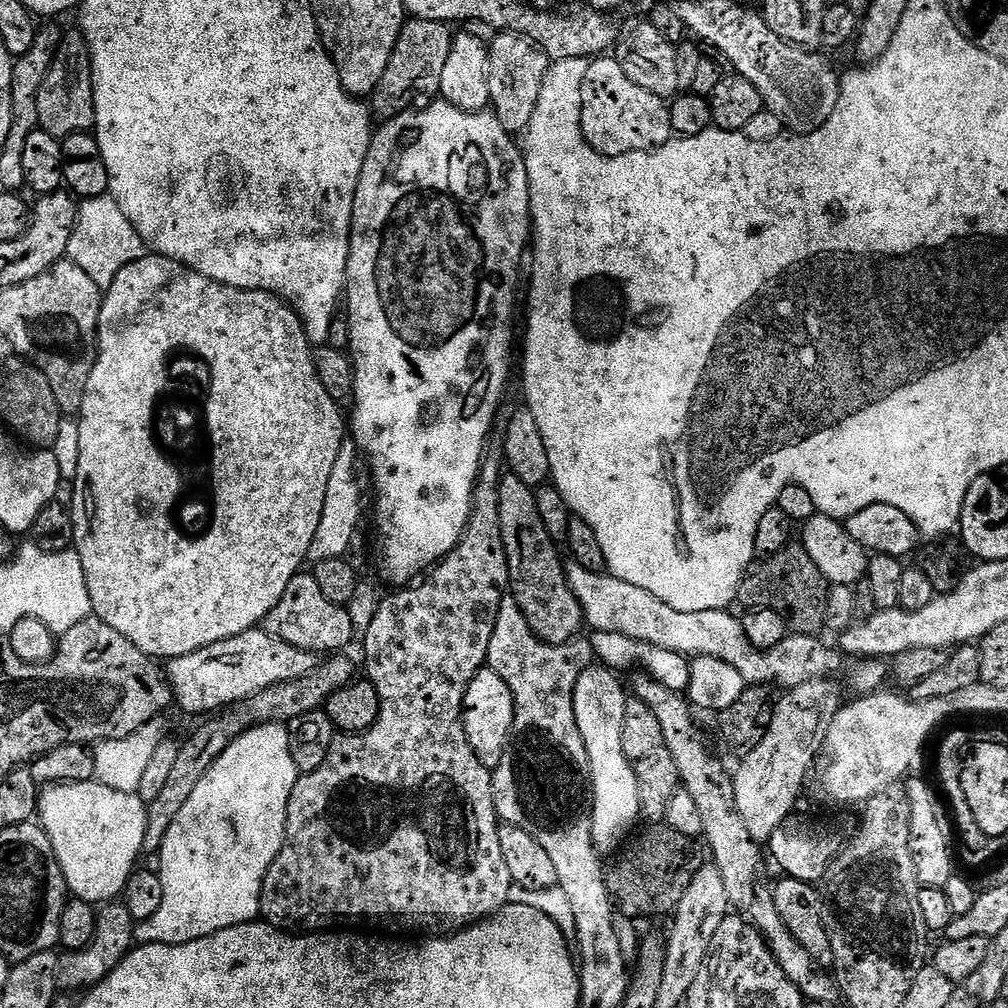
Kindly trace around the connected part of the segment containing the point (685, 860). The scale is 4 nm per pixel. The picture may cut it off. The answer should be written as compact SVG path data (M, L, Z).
M648 826L641 836L633 835L623 845L622 851L615 857L616 865L606 872L608 895L612 897L615 911L624 916L664 916L672 914L696 876L698 862L692 853L693 841L686 834L667 826Z

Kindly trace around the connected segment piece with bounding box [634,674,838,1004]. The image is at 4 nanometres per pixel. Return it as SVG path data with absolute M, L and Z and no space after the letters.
M642 674L637 677L635 699L646 702L646 706L654 710L658 722L662 722L664 747L670 750L670 754L674 754L683 791L688 792L690 798L694 798L694 803L702 814L703 839L708 840L709 846L712 847L711 863L722 876L722 885L726 888L729 905L760 929L764 939L768 941L768 949L774 954L778 966L782 966L786 978L790 978L790 982L798 986L805 1001L817 1000L820 1004L828 1004L832 999L837 999L838 991L833 977L821 971L798 946L782 920L778 918L775 906L766 902L765 897L763 900L762 897L756 896L756 891L760 888L761 845L753 842L736 812L733 777L730 772L727 772L718 761L708 758L700 748L696 738L696 728L692 725L693 709L689 701L681 693L671 692L651 677Z

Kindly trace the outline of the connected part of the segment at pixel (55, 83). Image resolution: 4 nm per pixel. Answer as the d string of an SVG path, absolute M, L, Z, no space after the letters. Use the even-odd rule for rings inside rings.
M62 47L59 55L54 58L37 96L38 114L42 118L43 131L57 138L72 136L76 132L91 133L96 127L92 59L88 57L87 47L68 48Z

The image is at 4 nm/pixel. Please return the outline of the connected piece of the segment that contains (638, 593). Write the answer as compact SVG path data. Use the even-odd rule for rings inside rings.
M575 562L569 563L566 571L568 573L568 585L572 587L573 594L578 598L580 609L584 611L587 627L592 632L626 634L626 638L634 638L638 642L646 642L650 646L658 646L662 650L677 652L678 655L685 658L698 656L718 658L722 662L734 666L734 670L738 670L738 674L742 674L742 678L752 686L760 686L768 682L764 680L770 680L770 682L776 684L782 680L788 680L788 676L792 676L792 660L800 660L800 644L808 644L808 636L788 634L785 635L782 642L778 642L778 646L767 650L757 650L746 638L743 623L739 619L735 620L730 614L731 611L698 610L697 612L683 612L682 610L674 610L674 606L666 606L666 602L662 602L662 598L654 598L654 594L650 594L650 590L630 586L630 582L622 582L617 576L604 572L591 572L582 566L578 566Z

